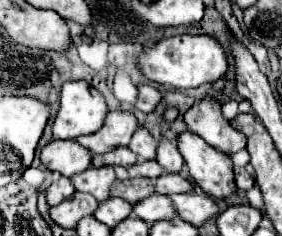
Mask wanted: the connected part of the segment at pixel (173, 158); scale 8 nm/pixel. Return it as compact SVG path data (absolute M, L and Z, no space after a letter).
M163 140L157 148L157 162L167 170L167 172L181 172L183 168L183 158L177 150L177 146L173 142L167 142Z

